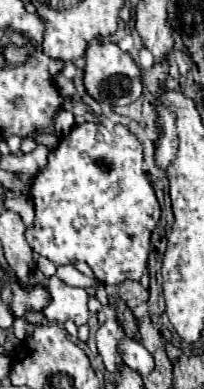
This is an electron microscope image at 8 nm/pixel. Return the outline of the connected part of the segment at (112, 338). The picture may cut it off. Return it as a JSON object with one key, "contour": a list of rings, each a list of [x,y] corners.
{"contour":[[[108,319],[96,333],[96,343],[98,343],[98,353],[104,359],[104,367],[114,373],[116,371],[116,345],[120,339],[120,325],[114,319]]]}

